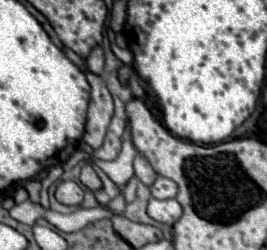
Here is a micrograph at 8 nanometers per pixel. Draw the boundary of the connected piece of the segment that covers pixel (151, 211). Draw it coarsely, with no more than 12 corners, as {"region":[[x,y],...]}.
{"region":[[150,199],[148,215],[174,225],[182,207],[176,199]]}

